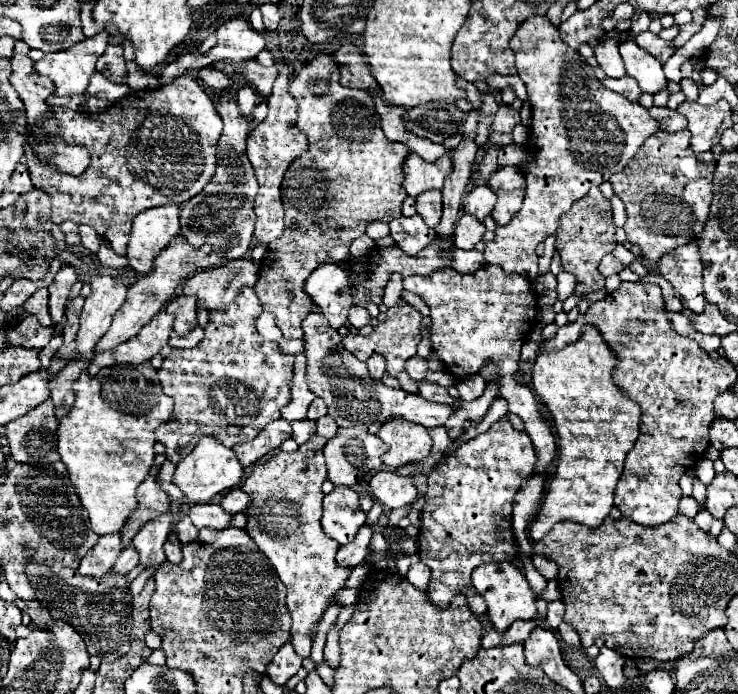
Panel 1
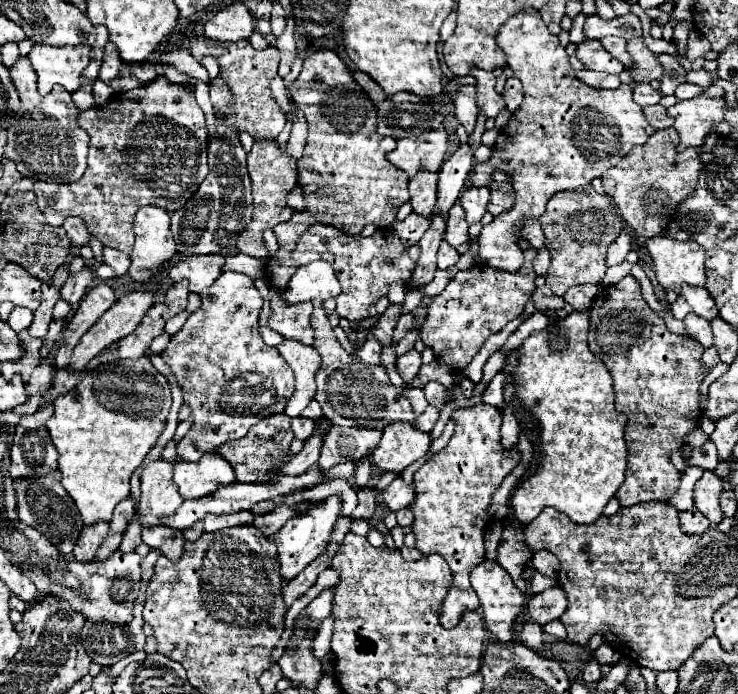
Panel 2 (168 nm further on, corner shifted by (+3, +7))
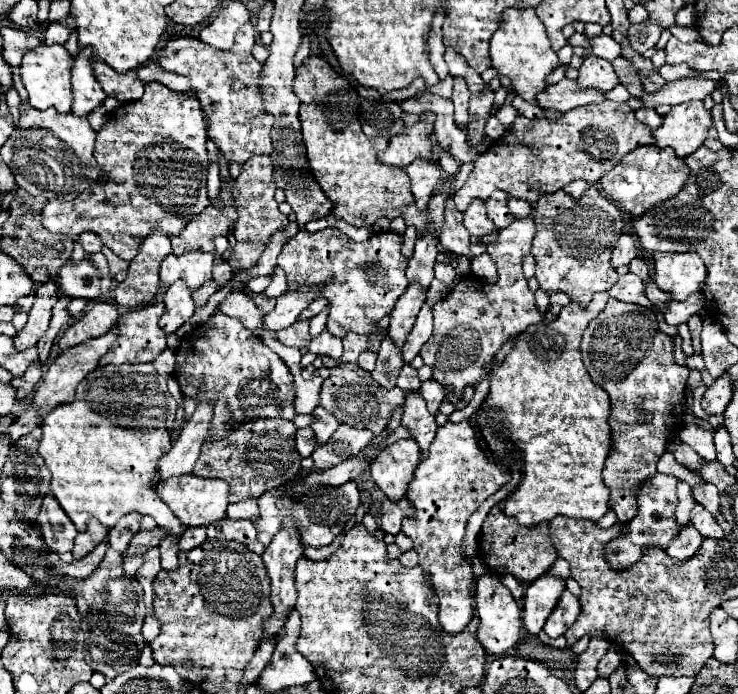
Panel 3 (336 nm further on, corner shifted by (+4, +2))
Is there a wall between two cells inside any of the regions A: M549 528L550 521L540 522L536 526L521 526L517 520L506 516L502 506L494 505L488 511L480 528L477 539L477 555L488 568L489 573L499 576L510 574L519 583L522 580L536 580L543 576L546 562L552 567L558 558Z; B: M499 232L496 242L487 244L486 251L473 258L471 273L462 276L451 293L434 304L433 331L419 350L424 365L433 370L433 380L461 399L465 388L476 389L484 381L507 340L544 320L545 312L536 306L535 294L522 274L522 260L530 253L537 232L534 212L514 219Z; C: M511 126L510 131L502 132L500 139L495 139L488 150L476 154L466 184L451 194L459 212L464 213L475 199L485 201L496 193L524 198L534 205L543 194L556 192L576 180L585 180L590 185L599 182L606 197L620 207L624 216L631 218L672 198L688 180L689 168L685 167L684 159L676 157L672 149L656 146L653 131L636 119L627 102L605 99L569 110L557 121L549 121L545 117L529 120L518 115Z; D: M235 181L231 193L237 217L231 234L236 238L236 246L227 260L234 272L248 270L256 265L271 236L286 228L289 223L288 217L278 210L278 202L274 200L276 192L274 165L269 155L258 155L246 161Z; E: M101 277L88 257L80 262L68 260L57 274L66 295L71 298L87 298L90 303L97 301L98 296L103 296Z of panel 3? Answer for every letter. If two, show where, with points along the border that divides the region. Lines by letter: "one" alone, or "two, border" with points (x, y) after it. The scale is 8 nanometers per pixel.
A: one
B: two, border (485, 252), (494, 262), (498, 274), (497, 279), (493, 283), (487, 283), (470, 274)
C: two, border (654, 143), (641, 145), (626, 153), (599, 181)
D: one
E: one

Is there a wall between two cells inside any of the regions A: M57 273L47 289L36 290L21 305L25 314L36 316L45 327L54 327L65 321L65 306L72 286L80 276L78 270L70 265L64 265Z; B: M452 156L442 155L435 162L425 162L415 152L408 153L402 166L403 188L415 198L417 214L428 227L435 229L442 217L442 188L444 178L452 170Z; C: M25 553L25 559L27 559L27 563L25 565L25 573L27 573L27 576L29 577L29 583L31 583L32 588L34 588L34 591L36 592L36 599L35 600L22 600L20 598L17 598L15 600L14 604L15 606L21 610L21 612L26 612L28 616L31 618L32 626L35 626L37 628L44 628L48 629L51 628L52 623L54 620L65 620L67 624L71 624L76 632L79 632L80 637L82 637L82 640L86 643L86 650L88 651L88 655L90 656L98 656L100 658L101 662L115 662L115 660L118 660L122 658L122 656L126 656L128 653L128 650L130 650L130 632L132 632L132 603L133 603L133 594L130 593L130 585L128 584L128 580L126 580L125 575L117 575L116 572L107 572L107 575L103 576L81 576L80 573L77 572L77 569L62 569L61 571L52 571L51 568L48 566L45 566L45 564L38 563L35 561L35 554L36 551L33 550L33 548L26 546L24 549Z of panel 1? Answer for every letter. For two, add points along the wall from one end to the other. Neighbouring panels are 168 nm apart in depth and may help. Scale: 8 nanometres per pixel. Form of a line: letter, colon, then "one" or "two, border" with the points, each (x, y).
A: two, border (47, 289), (47, 312), (54, 325)
B: two, border (440, 191), (435, 188), (422, 191), (415, 199)
C: two, border (36, 599), (47, 610), (53, 620)

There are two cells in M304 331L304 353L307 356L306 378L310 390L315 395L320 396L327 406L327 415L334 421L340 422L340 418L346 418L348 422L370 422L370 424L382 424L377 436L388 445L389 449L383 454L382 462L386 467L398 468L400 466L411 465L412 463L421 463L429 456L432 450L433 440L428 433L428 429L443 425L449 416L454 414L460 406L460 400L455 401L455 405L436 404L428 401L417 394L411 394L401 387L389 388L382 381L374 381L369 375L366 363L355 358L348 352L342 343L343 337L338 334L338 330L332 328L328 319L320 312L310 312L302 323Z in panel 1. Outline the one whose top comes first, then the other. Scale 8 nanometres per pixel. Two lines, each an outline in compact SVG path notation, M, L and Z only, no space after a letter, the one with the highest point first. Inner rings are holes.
M310 312L302 323L304 331L304 353L307 356L306 378L310 390L320 396L327 406L327 415L334 421L346 418L348 422L370 422L384 424L387 420L402 418L407 422L425 426L427 429L443 425L449 416L460 406L460 400L455 405L436 404L417 394L411 394L401 387L389 388L382 381L374 381L369 375L366 363L355 358L342 343L343 337L338 330L332 328L328 319L320 312Z
M394 418L385 421L379 429L377 436L389 447L382 457L386 467L396 469L412 463L421 463L432 450L433 440L425 426Z

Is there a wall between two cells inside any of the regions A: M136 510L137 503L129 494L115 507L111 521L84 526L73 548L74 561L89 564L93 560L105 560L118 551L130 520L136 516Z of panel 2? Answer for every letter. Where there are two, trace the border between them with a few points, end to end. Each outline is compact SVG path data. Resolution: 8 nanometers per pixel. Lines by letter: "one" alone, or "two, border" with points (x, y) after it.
A: two, border (108, 522), (107, 535), (96, 551), (94, 559)

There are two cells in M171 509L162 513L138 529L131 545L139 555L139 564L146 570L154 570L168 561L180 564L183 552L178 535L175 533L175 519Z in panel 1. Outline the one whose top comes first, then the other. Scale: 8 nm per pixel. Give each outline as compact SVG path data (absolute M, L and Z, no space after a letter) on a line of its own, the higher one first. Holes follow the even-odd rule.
M171 509L162 513L138 529L131 545L136 548L139 555L139 564L146 570L154 570L166 562L164 544L171 532L175 531L175 519Z
M175 531L171 532L168 539L166 539L164 544L164 553L168 563L180 564L180 561L182 561L182 545Z

